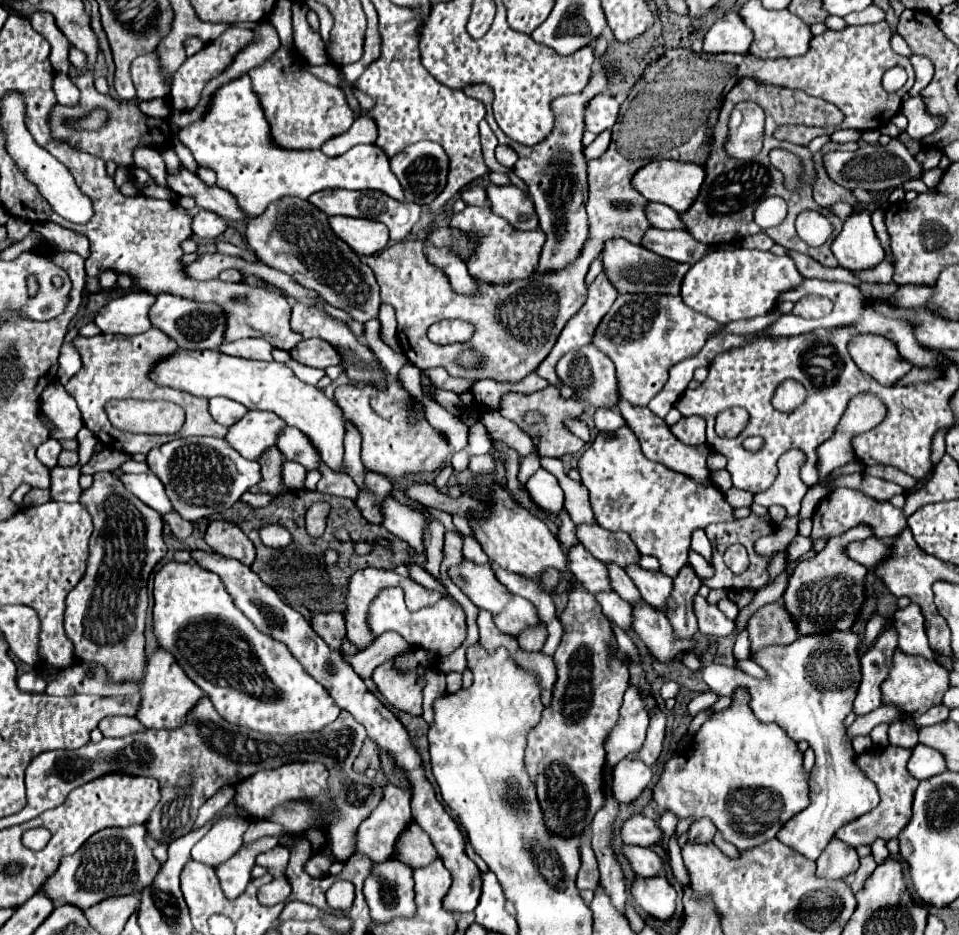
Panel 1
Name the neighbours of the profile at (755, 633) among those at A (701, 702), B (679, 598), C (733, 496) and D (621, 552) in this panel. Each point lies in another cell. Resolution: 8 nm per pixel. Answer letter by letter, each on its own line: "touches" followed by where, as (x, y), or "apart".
A: apart
B: apart
C: apart
D: apart

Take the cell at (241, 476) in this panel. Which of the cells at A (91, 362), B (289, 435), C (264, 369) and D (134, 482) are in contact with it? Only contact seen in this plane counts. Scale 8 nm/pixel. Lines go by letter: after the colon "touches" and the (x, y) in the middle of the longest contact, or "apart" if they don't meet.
A: touches (184, 437)
B: apart
C: apart
D: touches (164, 488)

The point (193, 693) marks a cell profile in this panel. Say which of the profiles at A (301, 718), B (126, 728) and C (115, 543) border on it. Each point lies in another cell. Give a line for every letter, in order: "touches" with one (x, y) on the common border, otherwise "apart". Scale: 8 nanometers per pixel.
A: touches (182, 668)
B: touches (139, 721)
C: touches (144, 669)

